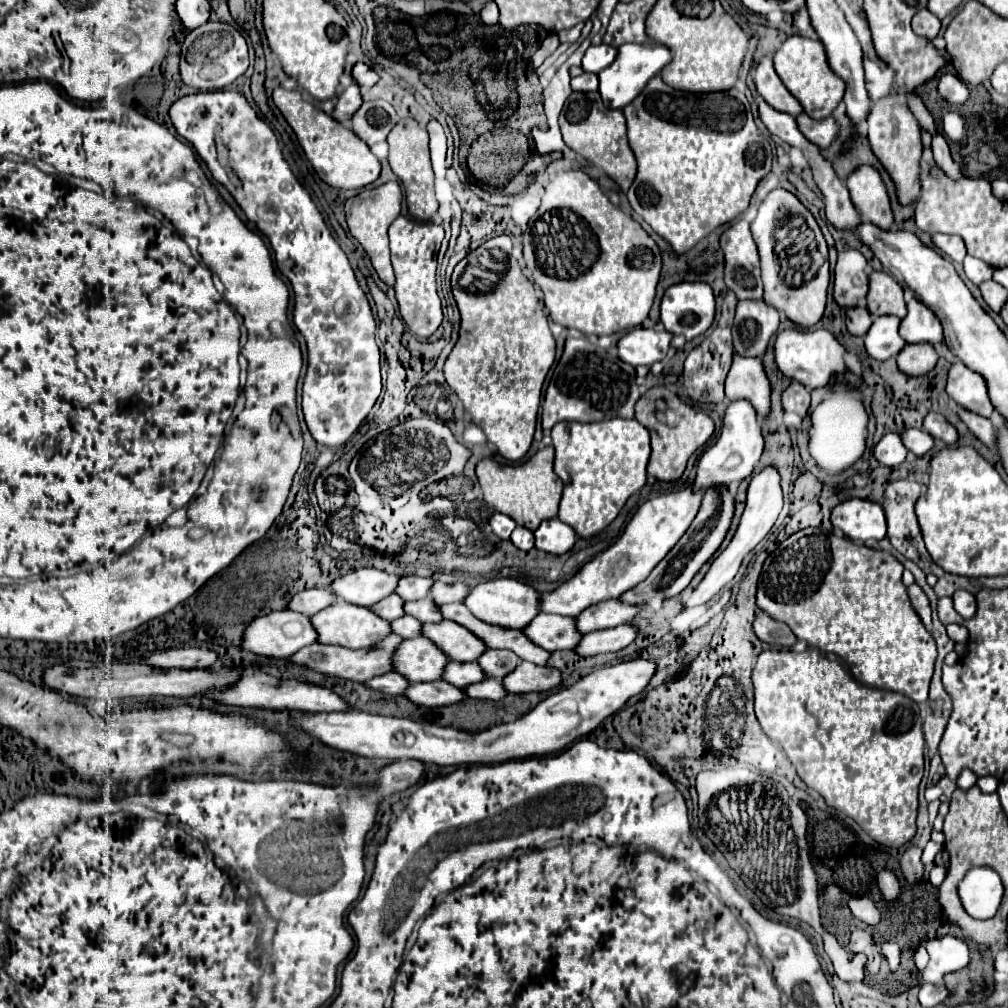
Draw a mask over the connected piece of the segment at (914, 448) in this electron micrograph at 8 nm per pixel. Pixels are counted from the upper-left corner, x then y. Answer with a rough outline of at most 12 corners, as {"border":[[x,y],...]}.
{"border":[[904,430],[902,442],[916,456],[934,446],[926,430]]}

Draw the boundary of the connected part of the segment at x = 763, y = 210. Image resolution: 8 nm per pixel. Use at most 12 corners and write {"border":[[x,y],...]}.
{"border":[[774,188],[750,230],[764,300],[800,326],[826,308],[828,244]]}

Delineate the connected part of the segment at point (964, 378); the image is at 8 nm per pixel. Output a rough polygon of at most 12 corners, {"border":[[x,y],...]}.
{"border":[[960,360],[946,392],[958,406],[990,418],[984,378]]}

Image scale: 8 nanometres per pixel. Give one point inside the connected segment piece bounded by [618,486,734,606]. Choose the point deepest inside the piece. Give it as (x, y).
(712, 522)

